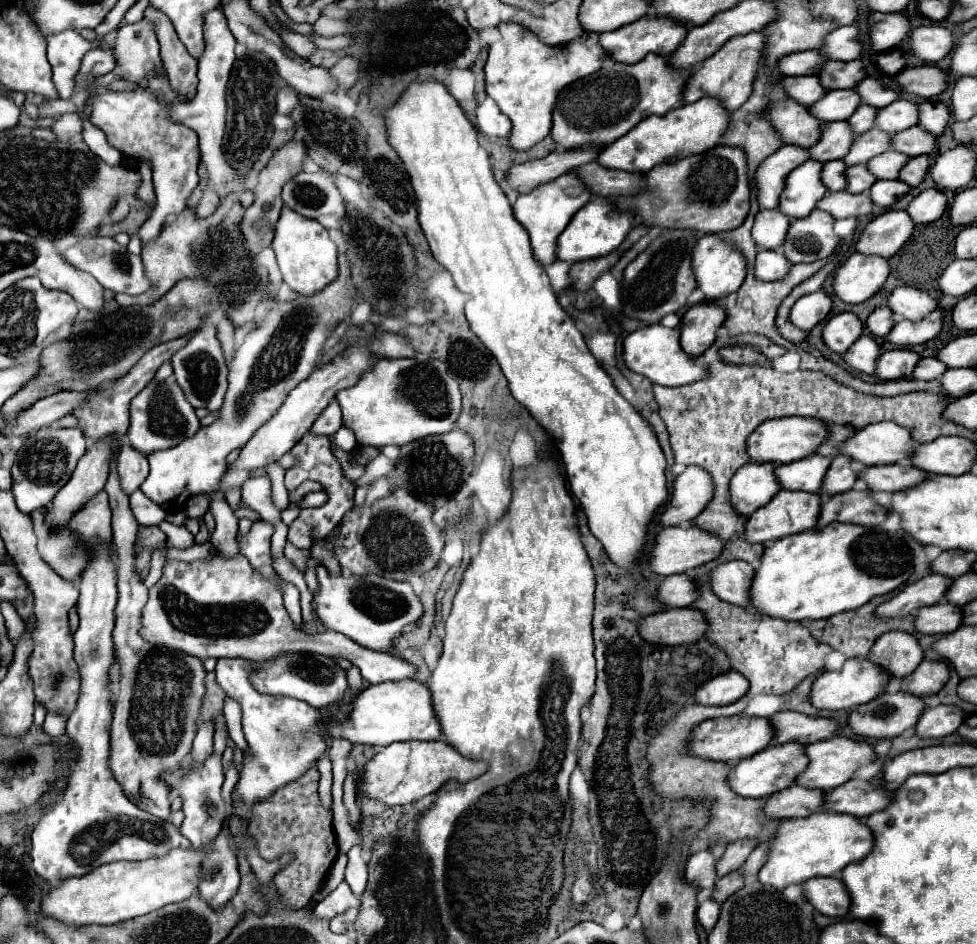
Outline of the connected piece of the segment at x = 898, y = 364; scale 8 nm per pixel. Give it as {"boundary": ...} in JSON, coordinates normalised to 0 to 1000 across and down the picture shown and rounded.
{"boundary":[[[911,370],[911,372],[905,372],[901,376],[899,389],[897,389],[897,397],[901,401],[907,401],[907,404],[925,401],[925,399],[933,397],[933,393],[940,387],[940,382],[942,382],[942,376],[936,374],[936,372]]]}

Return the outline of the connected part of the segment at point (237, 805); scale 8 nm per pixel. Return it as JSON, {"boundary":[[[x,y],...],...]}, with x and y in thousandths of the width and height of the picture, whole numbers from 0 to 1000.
{"boundary":[[[223,698],[221,719],[233,738],[242,740],[248,749],[248,774],[254,787],[254,798],[248,804],[248,817],[237,838],[237,863],[254,865],[258,855],[282,840],[282,836],[307,825],[336,793],[336,774],[332,757],[311,743],[272,736],[262,732],[256,721],[260,702],[250,698]]]}

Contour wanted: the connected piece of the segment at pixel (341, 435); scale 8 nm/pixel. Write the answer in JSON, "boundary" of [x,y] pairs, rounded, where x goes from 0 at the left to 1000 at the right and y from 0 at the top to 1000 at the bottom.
{"boundary":[[[350,452],[344,461],[342,461],[342,469],[350,476],[350,478],[360,478],[364,474],[364,463],[362,457],[358,452]]]}

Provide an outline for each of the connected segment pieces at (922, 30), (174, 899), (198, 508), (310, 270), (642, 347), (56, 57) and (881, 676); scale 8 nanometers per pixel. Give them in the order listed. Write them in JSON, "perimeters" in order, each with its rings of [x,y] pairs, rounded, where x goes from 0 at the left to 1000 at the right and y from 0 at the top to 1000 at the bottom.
{"perimeters":[[[[964,26],[940,29],[931,35],[931,56],[948,67],[960,67],[976,52],[974,35]]],[[[178,899],[168,908],[158,908],[149,912],[119,912],[102,916],[100,921],[84,927],[66,931],[57,942],[45,950],[41,969],[51,969],[57,976],[74,982],[86,980],[117,980],[156,967],[168,959],[184,957],[201,946],[203,933],[207,931],[207,910],[211,899]]],[[[211,523],[200,524],[192,529],[189,536],[189,543],[192,549],[206,549],[213,541],[215,529]]],[[[289,219],[287,234],[282,236],[282,247],[278,255],[278,264],[285,274],[285,283],[289,287],[291,298],[309,313],[321,313],[328,306],[332,306],[338,298],[346,291],[346,279],[344,279],[344,260],[338,255],[336,245],[325,238],[323,234],[317,234],[313,230],[307,230],[305,226],[299,226],[299,221]]],[[[663,344],[645,353],[639,359],[639,382],[643,391],[647,391],[649,395],[655,395],[663,399],[667,406],[682,408],[682,410],[706,408],[706,406],[727,399],[723,387],[719,387],[712,378],[704,376],[696,368],[696,349],[684,349],[678,344]]],[[[119,31],[106,39],[100,39],[100,43],[88,43],[78,33],[66,33],[57,35],[47,41],[49,46],[49,65],[53,69],[53,86],[57,90],[57,96],[61,105],[72,105],[76,99],[76,82],[82,73],[84,60],[96,52],[102,50],[102,46],[117,48]]],[[[866,698],[860,711],[845,711],[833,721],[829,743],[833,749],[847,751],[847,753],[872,751],[876,747],[884,747],[884,745],[893,743],[893,738],[899,738],[901,734],[907,734],[911,724],[913,724],[913,715],[905,713],[905,709],[901,709],[895,700],[890,700],[890,698],[884,698],[884,700]]]]}

